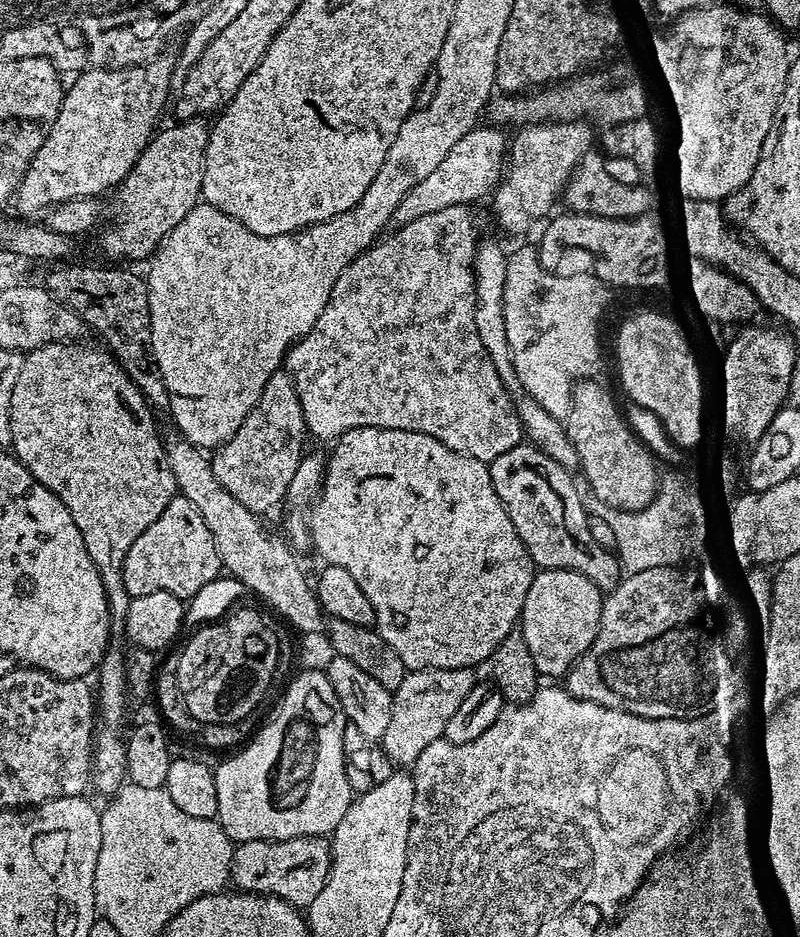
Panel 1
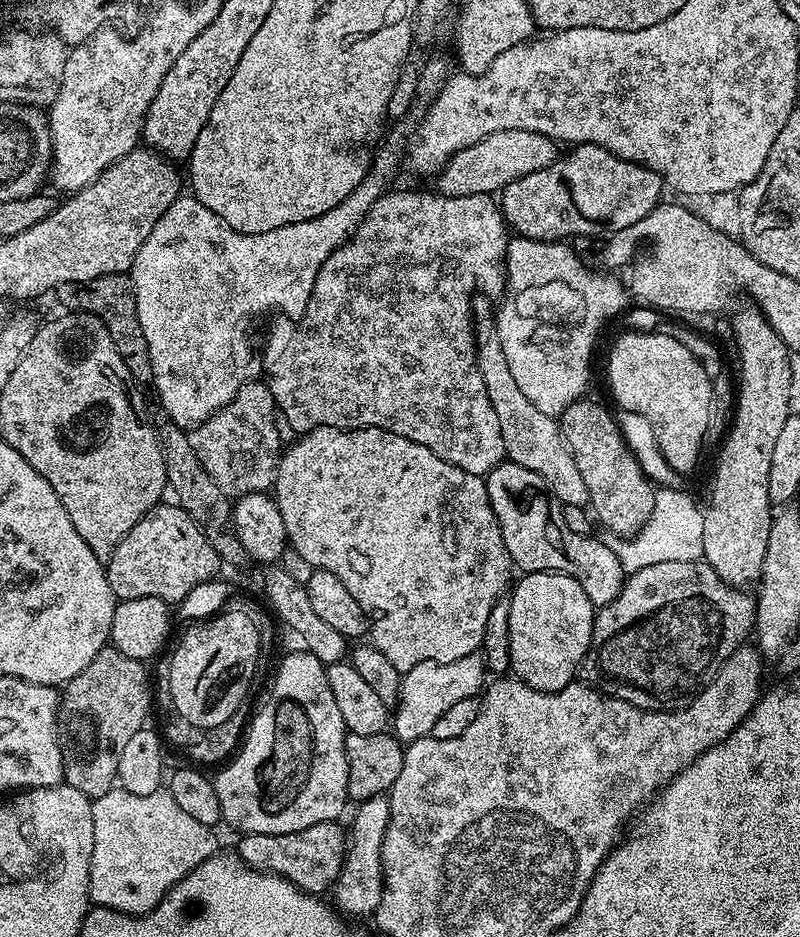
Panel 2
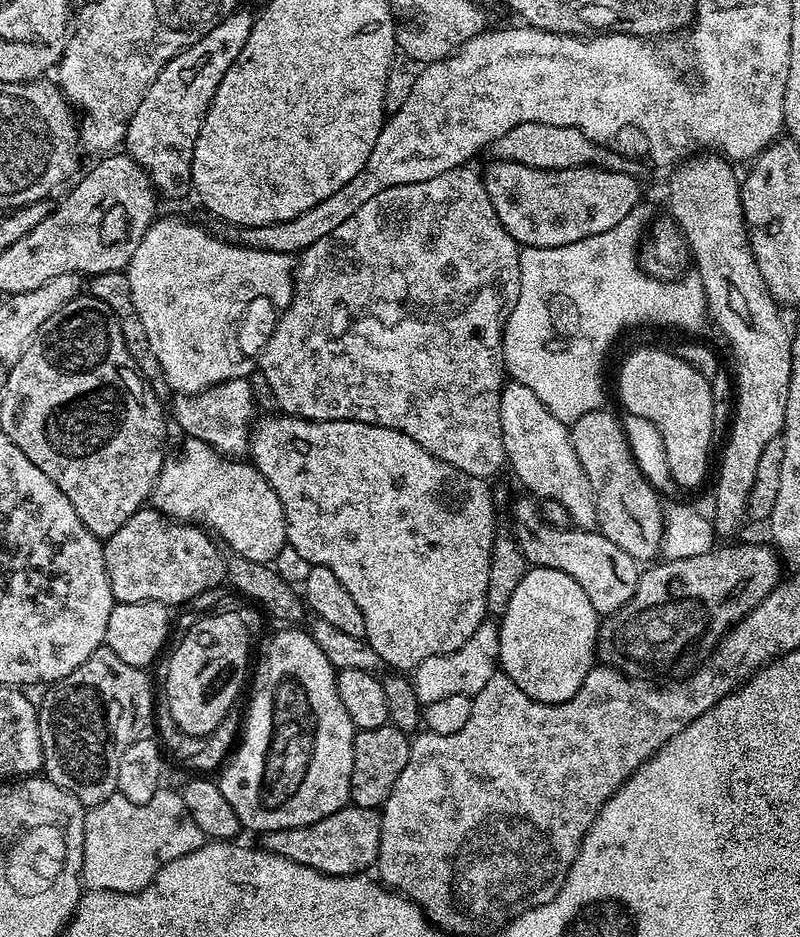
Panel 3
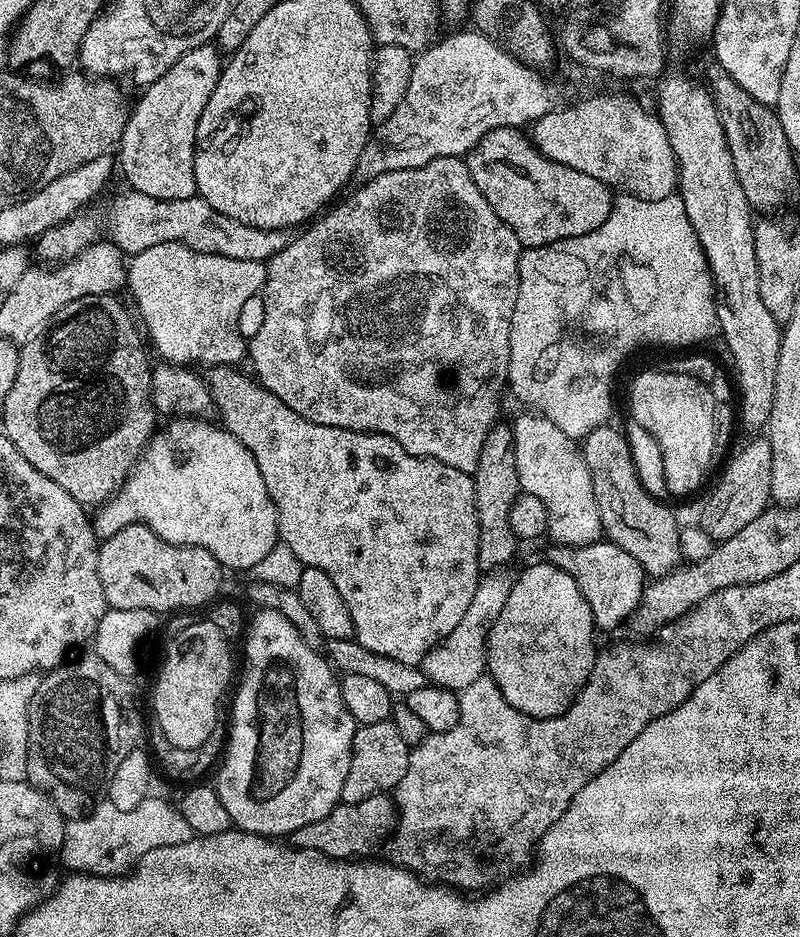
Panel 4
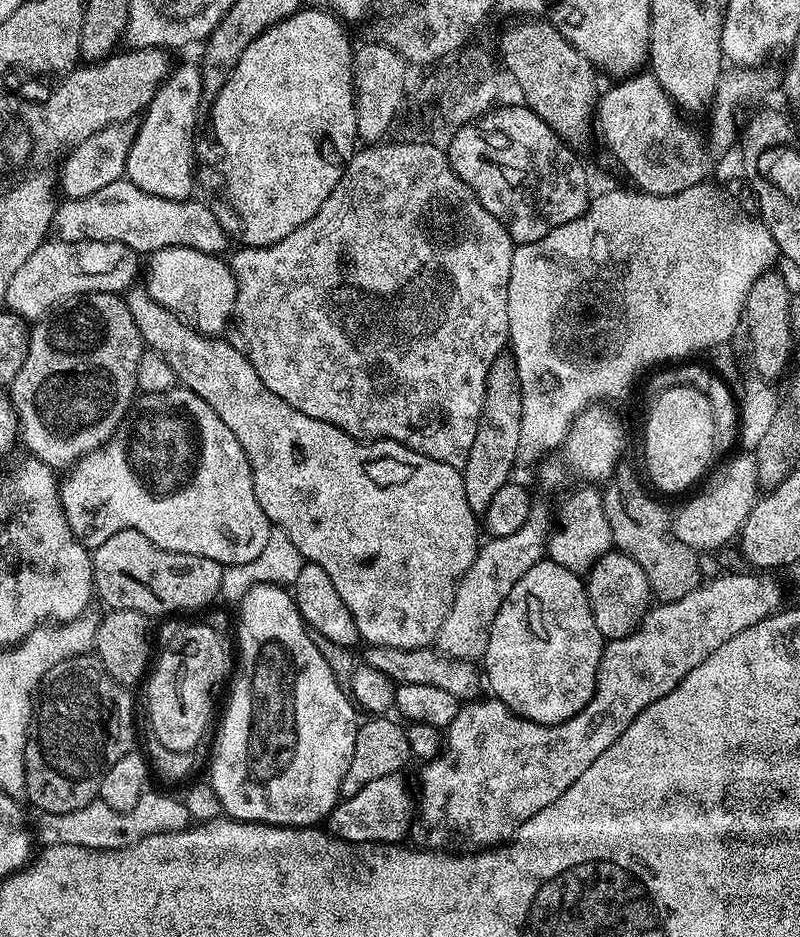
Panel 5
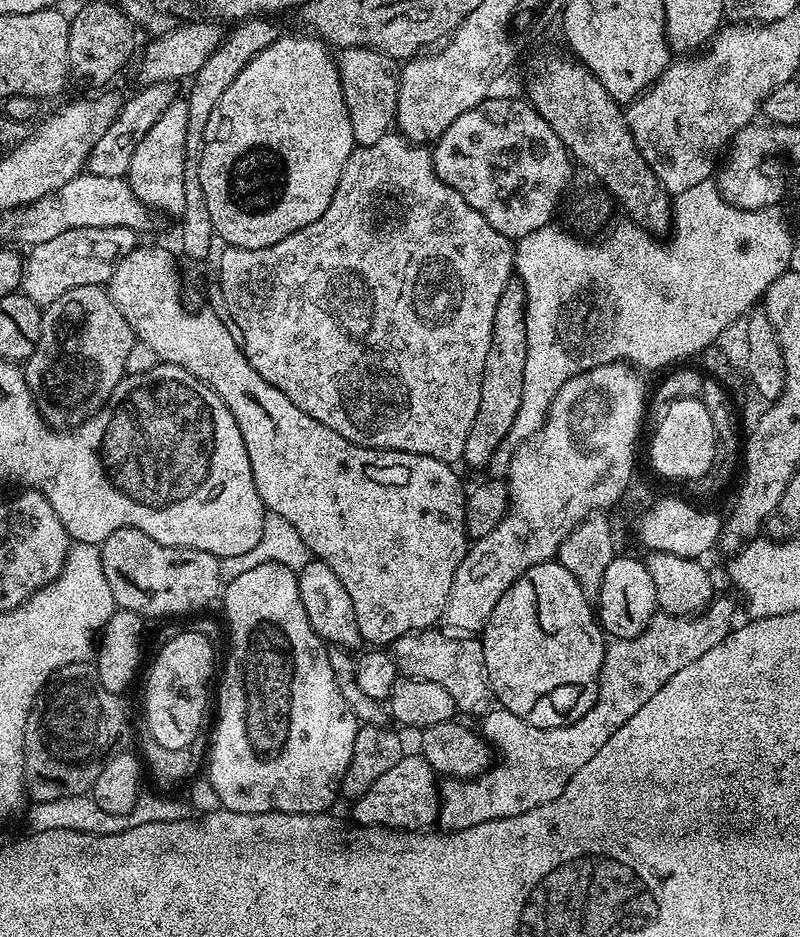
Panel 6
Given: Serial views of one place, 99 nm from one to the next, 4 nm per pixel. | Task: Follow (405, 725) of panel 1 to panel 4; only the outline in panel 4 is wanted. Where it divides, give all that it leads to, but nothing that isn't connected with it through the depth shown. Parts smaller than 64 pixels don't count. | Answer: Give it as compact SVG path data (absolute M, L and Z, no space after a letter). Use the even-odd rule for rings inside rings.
M503 571L494 572L485 575L479 586L474 590L474 598L470 602L466 614L462 614L462 622L454 628L452 633L444 639L443 644L437 644L424 655L423 669L425 677L431 683L437 684L439 688L451 688L459 690L470 686L470 682L477 680L479 676L485 675L488 666L488 635L490 634L494 622L498 622L498 614L502 614L502 606L506 606L506 598L510 598L513 577L505 574Z

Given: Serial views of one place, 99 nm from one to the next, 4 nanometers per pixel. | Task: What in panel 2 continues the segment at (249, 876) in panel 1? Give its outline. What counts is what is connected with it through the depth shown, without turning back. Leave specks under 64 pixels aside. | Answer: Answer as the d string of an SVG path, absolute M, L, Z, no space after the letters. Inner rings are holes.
M335 820L306 826L306 830L294 830L290 834L241 835L238 855L259 872L275 872L277 876L294 882L304 892L324 894L340 877L346 855L346 832Z

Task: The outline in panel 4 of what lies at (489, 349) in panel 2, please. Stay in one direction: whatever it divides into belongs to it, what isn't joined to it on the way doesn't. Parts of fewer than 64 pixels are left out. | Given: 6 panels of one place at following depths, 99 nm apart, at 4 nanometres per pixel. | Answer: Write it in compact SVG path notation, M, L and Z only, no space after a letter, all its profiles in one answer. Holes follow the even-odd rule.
M525 412L511 423L514 460L520 489L544 502L549 524L547 537L555 545L586 546L603 537L601 515L594 499L594 486L577 441L563 434L549 419L537 412Z

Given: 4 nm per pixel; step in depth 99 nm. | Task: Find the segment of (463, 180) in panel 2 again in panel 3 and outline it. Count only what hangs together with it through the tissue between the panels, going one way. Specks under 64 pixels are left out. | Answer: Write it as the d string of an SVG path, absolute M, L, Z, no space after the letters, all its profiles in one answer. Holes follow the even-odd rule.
M522 122L522 126L514 126L514 130L506 130L502 138L490 145L491 155L498 160L518 162L522 166L530 166L538 170L554 172L558 168L586 168L600 166L605 163L605 149L586 138L577 128L566 126L546 126L542 122Z

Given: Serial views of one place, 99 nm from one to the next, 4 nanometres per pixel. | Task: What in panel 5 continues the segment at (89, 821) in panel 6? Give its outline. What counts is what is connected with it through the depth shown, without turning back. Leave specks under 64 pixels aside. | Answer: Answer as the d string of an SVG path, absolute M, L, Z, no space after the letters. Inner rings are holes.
M145 791L142 798L138 798L138 806L134 806L134 810L129 812L119 812L118 810L110 810L110 806L106 806L106 802L102 799L94 799L86 806L82 806L82 810L72 810L70 814L44 814L39 818L40 825L35 825L34 836L37 841L41 840L41 845L53 848L54 846L82 846L90 850L98 850L99 852L109 852L110 850L119 850L119 848L129 848L131 844L137 844L142 838L146 838L152 834L162 834L163 832L183 832L189 827L190 821L188 811L184 805L183 799L167 796L164 792Z

